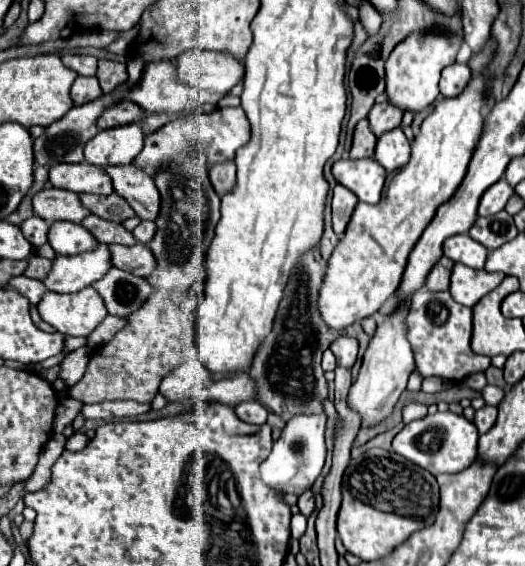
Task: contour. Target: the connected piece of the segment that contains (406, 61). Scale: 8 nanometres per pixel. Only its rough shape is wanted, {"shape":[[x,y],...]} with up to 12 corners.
{"shape":[[412,34],[386,60],[388,104],[438,98],[460,36]]}

